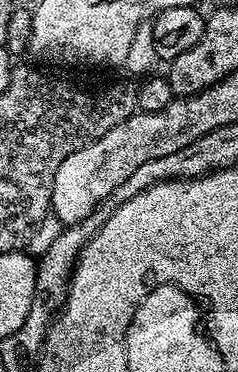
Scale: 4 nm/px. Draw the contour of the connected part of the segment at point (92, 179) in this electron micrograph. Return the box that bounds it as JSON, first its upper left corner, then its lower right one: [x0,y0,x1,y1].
[51,92,203,226]

